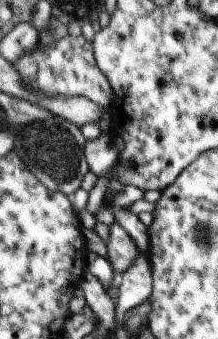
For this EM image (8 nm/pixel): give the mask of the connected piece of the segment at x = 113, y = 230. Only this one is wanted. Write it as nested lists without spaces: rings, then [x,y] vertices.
[[[113,221],[108,227],[110,233],[105,242],[106,259],[109,261],[115,278],[117,278],[133,264],[139,254],[143,254],[143,256],[146,256],[146,254],[137,250],[133,240],[131,240],[121,225]]]

